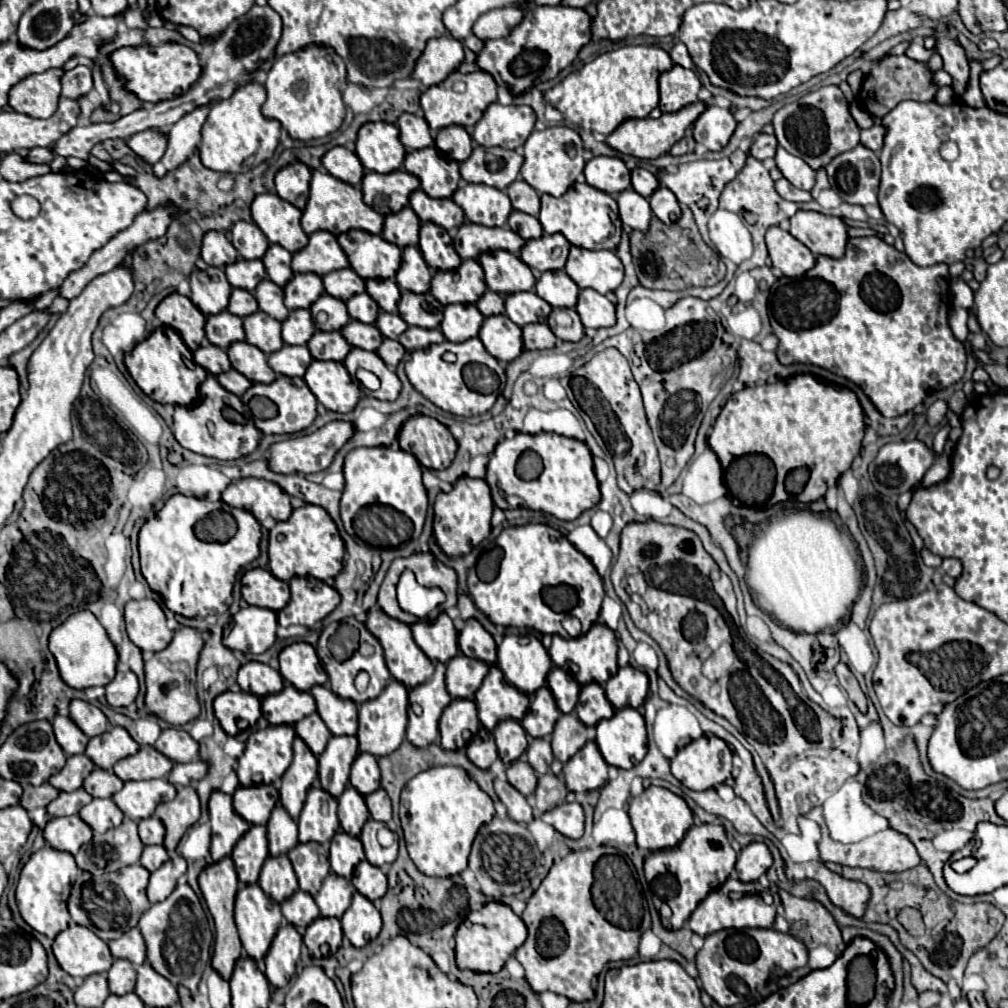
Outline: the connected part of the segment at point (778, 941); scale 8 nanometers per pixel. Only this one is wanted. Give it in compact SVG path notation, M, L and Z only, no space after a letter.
M728 928L718 930L704 938L702 950L696 954L696 968L702 988L720 1004L734 1006L740 996L754 996L758 986L766 982L776 982L786 970L802 968L808 962L808 950L802 940L792 934L782 934L772 928Z

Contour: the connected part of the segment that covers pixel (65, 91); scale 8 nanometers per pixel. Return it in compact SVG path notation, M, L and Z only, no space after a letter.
M76 66L62 76L62 96L64 98L82 98L92 90L92 70L88 66Z

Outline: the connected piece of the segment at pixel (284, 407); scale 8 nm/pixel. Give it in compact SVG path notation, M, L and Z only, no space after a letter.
M278 376L274 382L270 384L260 384L260 382L254 382L250 386L250 390L246 390L246 394L242 396L242 402L246 404L252 396L266 396L270 398L276 406L278 406L278 416L276 418L270 418L270 420L254 420L256 428L262 430L264 434L294 434L294 432L300 432L304 428L308 428L314 418L316 418L316 396L310 392L310 388L306 386L306 382L302 378L286 378L286 376Z

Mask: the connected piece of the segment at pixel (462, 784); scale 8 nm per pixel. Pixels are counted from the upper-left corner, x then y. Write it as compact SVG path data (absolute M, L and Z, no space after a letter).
M432 766L422 774L416 774L410 782L406 782L401 792L399 817L412 862L418 866L420 872L428 876L454 876L468 866L470 846L478 828L484 822L490 822L494 816L492 798L468 776L466 770L458 766Z

